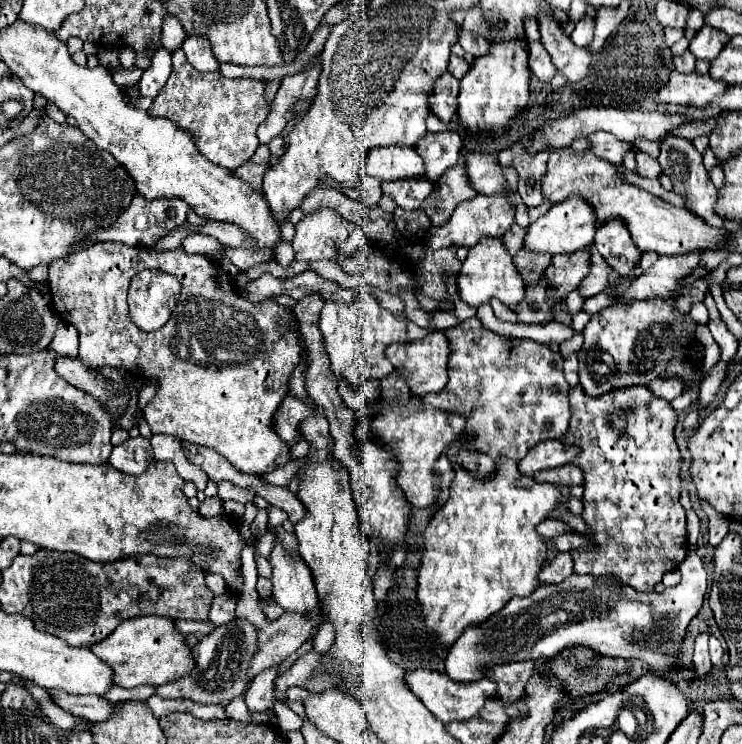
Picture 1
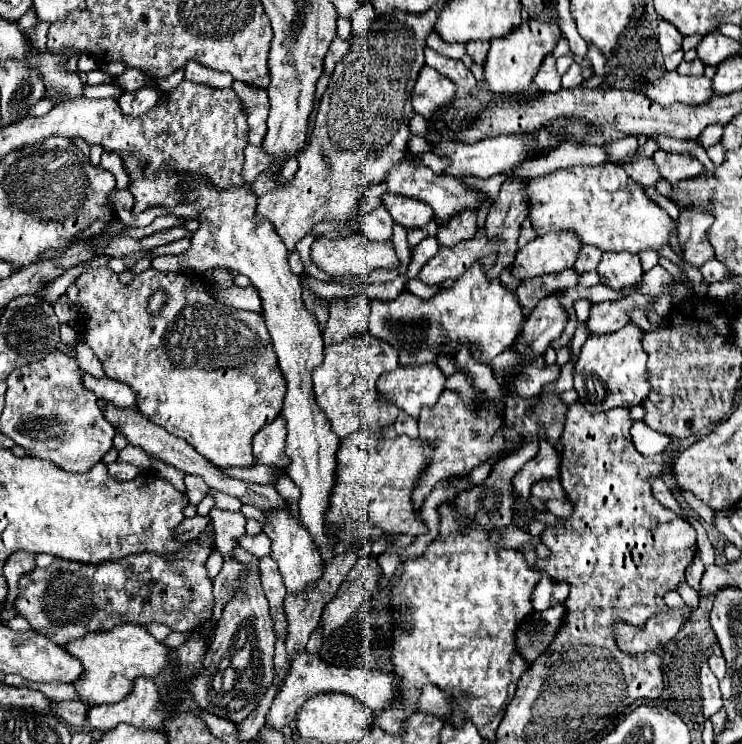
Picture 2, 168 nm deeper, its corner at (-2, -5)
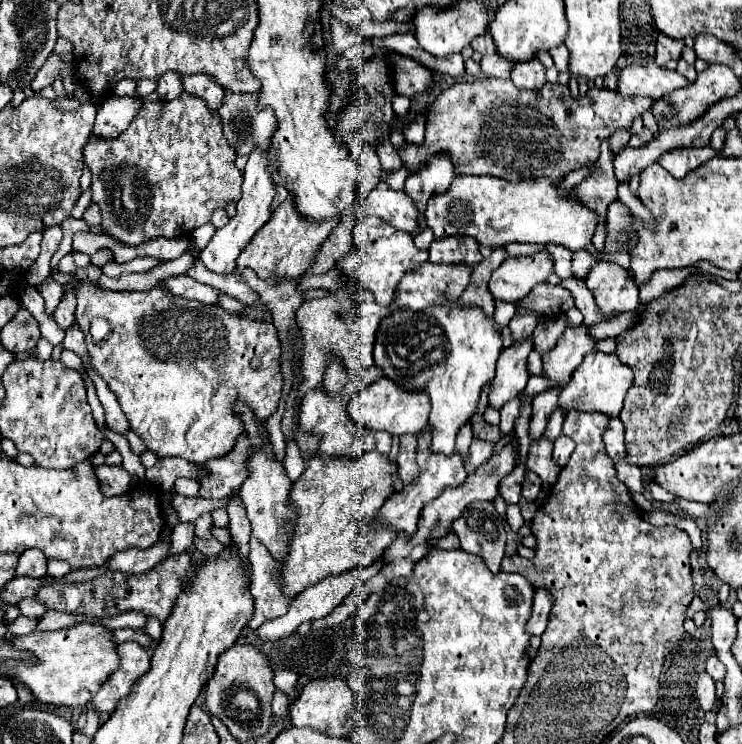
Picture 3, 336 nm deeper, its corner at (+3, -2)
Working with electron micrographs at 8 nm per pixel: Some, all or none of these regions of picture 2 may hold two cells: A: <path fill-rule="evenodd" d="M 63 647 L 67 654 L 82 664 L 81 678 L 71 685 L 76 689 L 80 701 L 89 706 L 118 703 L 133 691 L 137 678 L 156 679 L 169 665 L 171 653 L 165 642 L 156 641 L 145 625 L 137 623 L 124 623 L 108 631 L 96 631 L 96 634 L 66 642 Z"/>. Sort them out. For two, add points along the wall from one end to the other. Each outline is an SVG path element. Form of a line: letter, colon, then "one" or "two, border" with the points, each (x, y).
A: one

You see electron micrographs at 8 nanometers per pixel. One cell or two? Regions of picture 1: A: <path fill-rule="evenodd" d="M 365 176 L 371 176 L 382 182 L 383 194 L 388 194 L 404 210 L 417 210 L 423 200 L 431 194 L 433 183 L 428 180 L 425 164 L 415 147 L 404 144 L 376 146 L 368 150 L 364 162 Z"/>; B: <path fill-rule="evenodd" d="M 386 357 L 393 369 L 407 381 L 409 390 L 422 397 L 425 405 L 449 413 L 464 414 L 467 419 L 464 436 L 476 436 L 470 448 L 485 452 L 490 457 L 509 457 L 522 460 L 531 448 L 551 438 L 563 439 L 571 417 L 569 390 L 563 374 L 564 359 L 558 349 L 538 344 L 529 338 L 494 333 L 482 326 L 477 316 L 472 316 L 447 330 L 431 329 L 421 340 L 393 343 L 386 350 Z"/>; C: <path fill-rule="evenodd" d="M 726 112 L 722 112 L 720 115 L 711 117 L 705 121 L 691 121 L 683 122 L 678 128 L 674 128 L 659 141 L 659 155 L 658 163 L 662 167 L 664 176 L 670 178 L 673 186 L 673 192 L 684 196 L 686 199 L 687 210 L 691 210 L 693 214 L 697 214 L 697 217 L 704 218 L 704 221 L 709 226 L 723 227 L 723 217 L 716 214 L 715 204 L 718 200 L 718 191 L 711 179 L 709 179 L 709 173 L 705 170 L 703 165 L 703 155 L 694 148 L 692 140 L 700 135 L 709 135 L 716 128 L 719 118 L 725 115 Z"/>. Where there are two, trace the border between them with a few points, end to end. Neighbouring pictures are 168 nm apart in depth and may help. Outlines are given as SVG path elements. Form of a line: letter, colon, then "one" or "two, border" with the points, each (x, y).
A: two, border (426, 177), (404, 179), (382, 182)
B: two, border (445, 330), (451, 350), (448, 355), (448, 379), (441, 389), (428, 392), (422, 397)
C: two, border (661, 139), (668, 135), (681, 135), (691, 140)

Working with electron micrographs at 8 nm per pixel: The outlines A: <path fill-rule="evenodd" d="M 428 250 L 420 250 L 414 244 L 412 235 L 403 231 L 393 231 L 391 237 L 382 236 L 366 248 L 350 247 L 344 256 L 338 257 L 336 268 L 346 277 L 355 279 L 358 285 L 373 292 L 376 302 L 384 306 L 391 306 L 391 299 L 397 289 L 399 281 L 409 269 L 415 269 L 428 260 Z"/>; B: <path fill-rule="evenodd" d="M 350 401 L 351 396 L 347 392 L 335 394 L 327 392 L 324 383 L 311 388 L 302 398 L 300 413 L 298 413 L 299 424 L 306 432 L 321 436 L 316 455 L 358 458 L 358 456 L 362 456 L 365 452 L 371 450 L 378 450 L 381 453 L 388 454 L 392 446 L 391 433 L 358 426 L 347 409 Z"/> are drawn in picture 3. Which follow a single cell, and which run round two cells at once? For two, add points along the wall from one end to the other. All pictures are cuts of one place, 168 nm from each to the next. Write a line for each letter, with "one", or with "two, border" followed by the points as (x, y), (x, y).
A: one
B: one

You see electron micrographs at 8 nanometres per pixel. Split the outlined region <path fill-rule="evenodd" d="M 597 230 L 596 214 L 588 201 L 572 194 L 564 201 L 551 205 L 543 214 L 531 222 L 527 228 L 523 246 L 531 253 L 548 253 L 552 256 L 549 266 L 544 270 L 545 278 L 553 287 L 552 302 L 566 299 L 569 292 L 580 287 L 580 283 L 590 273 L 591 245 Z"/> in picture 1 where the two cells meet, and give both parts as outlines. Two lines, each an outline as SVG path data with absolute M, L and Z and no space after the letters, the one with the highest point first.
M572 194L564 201L551 205L546 214L531 222L527 228L523 246L531 253L548 253L551 256L568 254L593 245L596 230L597 219L596 214L593 213L593 207L585 199Z
M590 246L572 253L552 256L549 266L543 272L554 289L552 302L563 301L569 292L580 287L580 283L590 273L590 263Z

